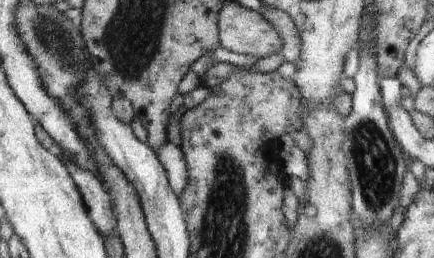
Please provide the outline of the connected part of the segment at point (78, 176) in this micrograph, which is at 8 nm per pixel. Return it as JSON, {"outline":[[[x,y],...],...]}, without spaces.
{"outline":[[[54,147],[52,151],[65,164],[67,172],[70,173],[75,186],[79,189],[89,218],[95,224],[97,232],[103,238],[115,236],[117,234],[117,220],[112,200],[99,175],[89,172],[89,170],[83,170],[77,164],[68,163],[63,158],[63,152],[59,152],[58,147]]]}

